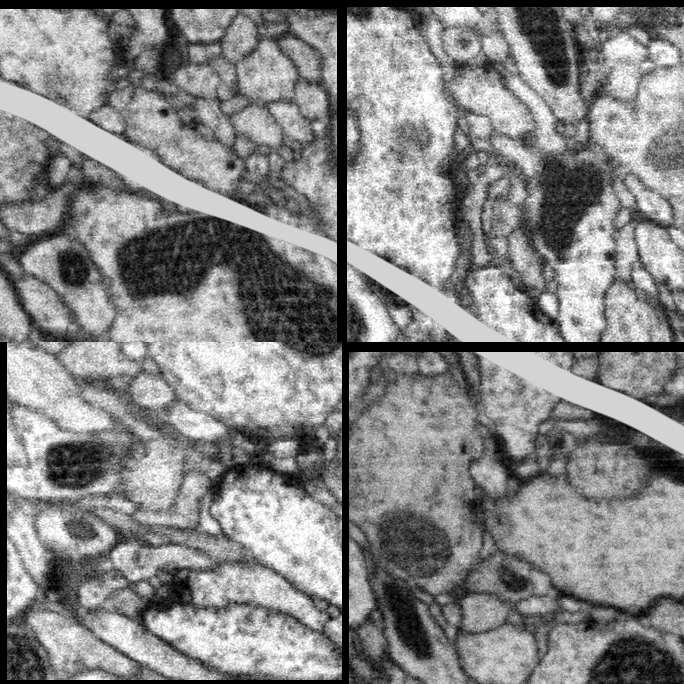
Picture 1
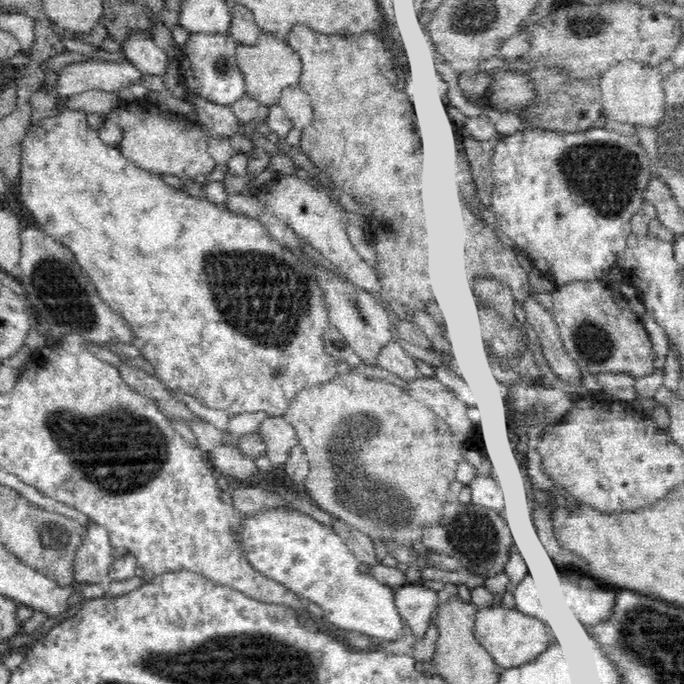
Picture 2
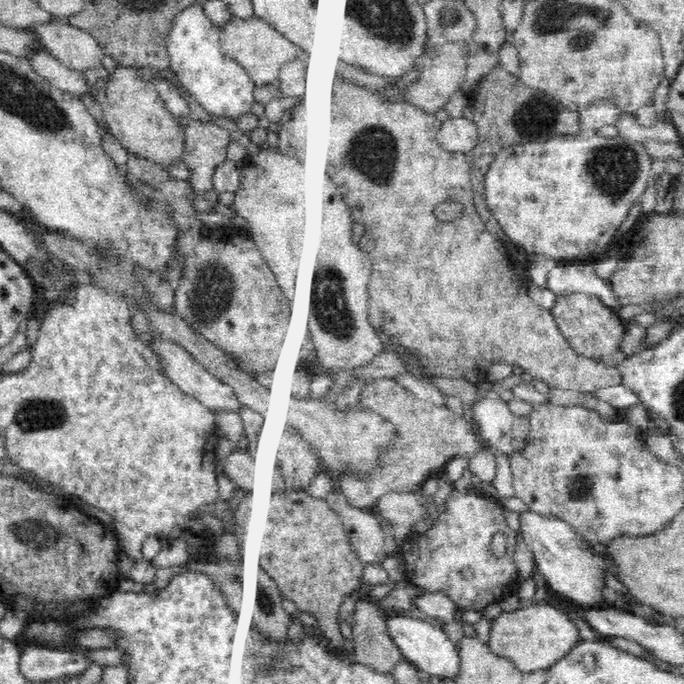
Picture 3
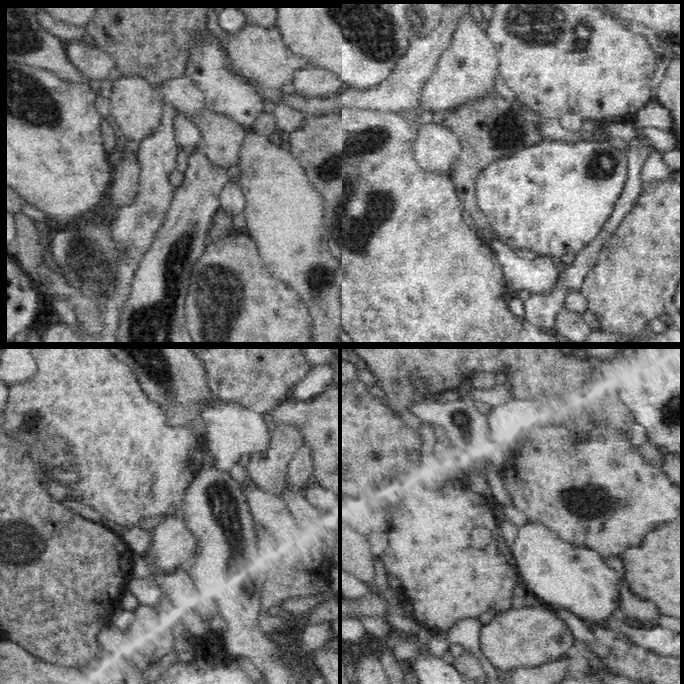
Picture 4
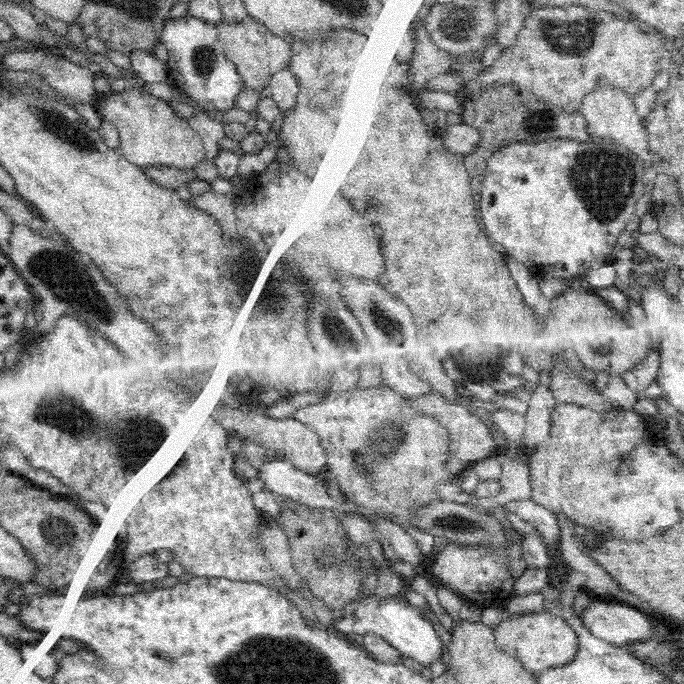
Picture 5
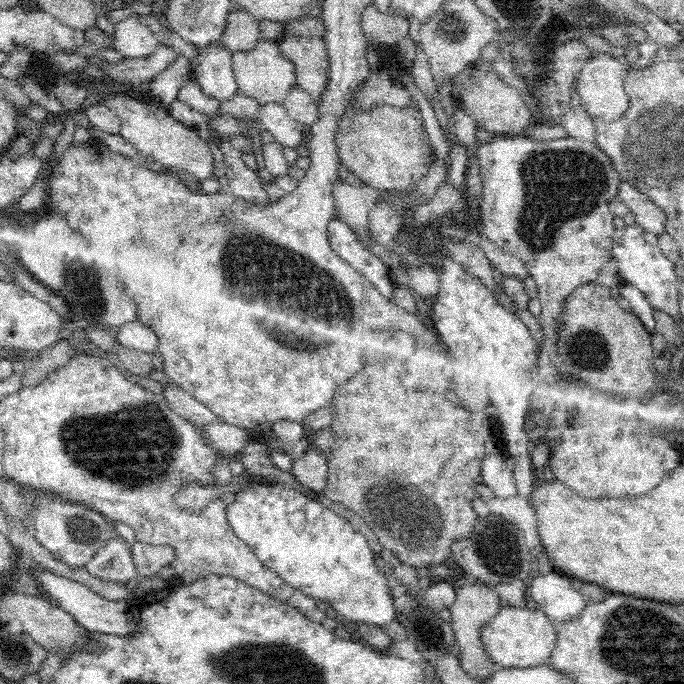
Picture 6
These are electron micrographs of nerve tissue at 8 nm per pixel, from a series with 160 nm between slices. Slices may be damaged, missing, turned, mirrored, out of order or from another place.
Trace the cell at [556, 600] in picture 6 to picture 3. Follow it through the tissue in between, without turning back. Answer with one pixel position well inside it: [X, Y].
[666, 644]

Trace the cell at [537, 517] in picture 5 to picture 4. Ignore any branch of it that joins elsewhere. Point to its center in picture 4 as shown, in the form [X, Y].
[569, 577]

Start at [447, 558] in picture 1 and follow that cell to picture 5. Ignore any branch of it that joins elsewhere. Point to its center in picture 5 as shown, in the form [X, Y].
[388, 459]

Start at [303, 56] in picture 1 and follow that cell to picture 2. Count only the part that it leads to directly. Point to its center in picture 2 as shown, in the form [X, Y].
[374, 144]

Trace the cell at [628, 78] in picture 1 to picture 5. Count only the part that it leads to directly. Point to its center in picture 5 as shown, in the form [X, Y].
[609, 112]

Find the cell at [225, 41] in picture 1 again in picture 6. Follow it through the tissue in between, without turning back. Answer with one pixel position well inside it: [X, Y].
[243, 30]

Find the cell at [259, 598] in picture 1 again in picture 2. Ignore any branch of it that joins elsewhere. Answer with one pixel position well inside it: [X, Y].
[76, 429]

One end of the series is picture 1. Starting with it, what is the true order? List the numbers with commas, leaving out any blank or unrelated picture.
1, 6, 2, 5, 3, 4

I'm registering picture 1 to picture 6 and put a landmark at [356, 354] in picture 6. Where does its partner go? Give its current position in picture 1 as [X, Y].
[353, 372]

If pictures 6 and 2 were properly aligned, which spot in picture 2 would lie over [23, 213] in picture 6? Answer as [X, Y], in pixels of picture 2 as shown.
[13, 218]

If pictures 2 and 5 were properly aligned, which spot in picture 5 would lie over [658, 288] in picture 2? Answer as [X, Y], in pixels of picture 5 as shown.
[655, 293]

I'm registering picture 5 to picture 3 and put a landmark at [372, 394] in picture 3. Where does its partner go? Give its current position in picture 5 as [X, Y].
[379, 400]

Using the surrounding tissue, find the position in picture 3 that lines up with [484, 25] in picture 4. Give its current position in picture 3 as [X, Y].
[505, 21]

